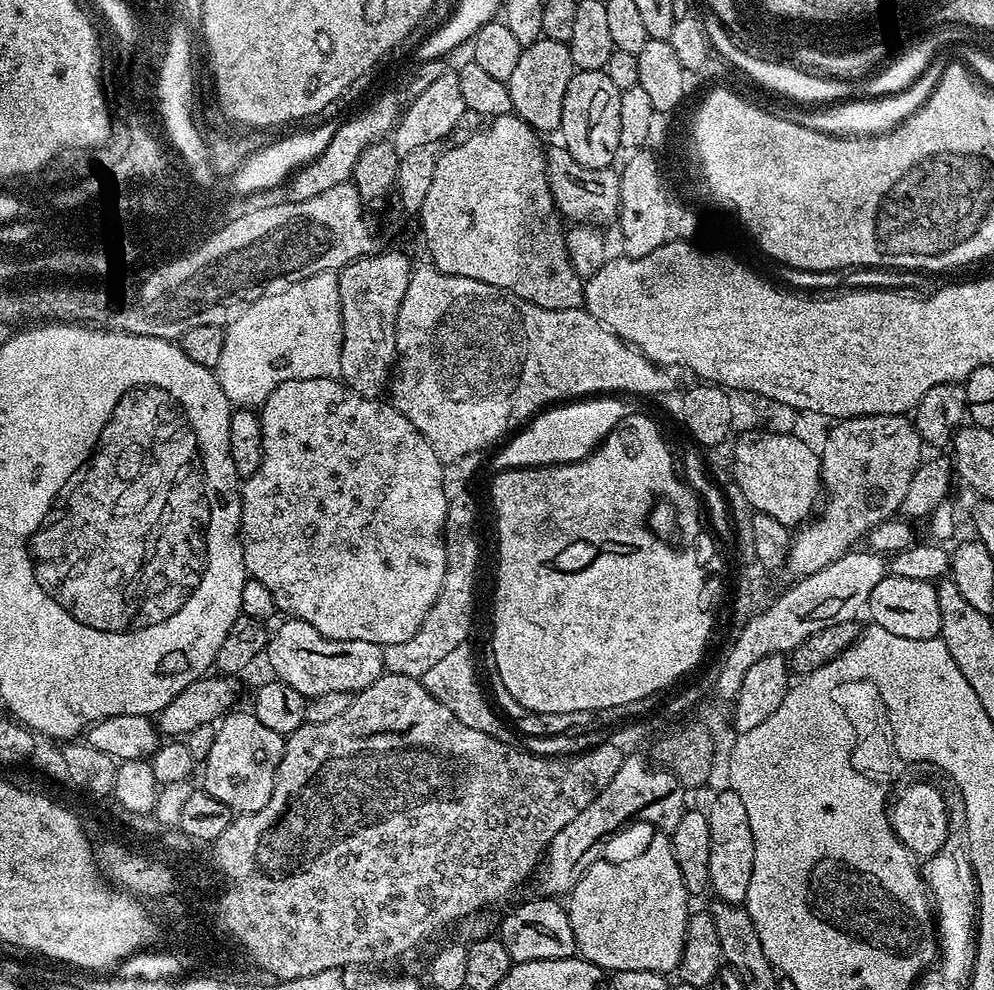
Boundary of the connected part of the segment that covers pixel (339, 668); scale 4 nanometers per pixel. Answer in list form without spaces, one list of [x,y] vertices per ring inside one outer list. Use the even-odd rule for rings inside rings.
[[[288,618],[269,635],[266,661],[272,667],[271,675],[277,680],[294,686],[307,698],[314,694],[327,694],[329,690],[357,693],[370,687],[383,676],[384,649],[374,642],[335,640],[326,638],[310,626],[310,622]]]

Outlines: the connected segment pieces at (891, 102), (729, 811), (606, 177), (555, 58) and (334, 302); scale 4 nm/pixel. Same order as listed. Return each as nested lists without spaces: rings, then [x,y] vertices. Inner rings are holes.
[[[937,58],[926,66],[926,70],[906,90],[896,92],[892,96],[879,98],[863,98],[864,100],[849,99],[847,102],[837,103],[835,106],[824,106],[819,110],[804,110],[798,116],[799,123],[805,124],[819,132],[830,132],[834,136],[862,136],[865,134],[879,134],[889,128],[897,128],[908,116],[913,116],[934,94],[938,82],[942,78],[946,67],[945,61]],[[821,111],[821,112],[820,112]]]
[[[723,790],[712,800],[712,805],[706,808],[708,813],[708,821],[710,822],[710,888],[714,893],[716,891],[715,899],[726,904],[743,905],[748,898],[748,891],[750,890],[750,874],[754,874],[754,834],[750,834],[750,814],[746,814],[746,805],[743,804],[742,798],[738,798],[738,794],[734,794],[731,790]]]
[[[557,146],[546,152],[548,185],[556,203],[556,211],[565,221],[576,226],[605,226],[617,219],[620,172],[615,167],[587,168],[578,163],[567,148]]]
[[[543,38],[534,41],[530,47],[521,51],[518,66],[514,66],[514,74],[510,74],[506,81],[510,90],[512,112],[523,118],[538,134],[559,133],[562,102],[566,98],[566,86],[570,86],[573,75],[574,69],[567,44]]]
[[[335,271],[314,274],[294,282],[278,294],[270,294],[248,305],[227,325],[222,342],[222,358],[215,366],[216,381],[222,386],[229,404],[259,406],[282,382],[302,378],[336,378],[342,362],[342,322],[340,321],[340,291]]]

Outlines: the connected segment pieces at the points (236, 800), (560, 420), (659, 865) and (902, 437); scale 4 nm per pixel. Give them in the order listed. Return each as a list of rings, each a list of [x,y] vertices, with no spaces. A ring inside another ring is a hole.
[[[233,710],[216,724],[214,746],[202,762],[204,768],[203,791],[226,802],[233,813],[257,812],[270,802],[274,790],[274,778],[284,753],[285,737],[274,734],[274,730],[262,726],[251,711]]]
[[[604,394],[599,398],[564,402],[541,411],[499,449],[501,452],[496,456],[495,467],[500,470],[535,468],[550,464],[571,464],[573,460],[581,460],[583,456],[590,455],[629,415],[630,408],[620,400],[623,399]]]
[[[656,834],[656,837],[641,850],[637,856],[632,856],[629,860],[620,860],[615,864],[612,860],[600,860],[597,864],[589,863],[583,869],[580,881],[573,886],[570,895],[566,900],[568,909],[568,917],[570,918],[570,926],[574,930],[574,938],[576,939],[576,947],[579,955],[585,960],[589,960],[591,964],[607,970],[609,973],[615,974],[622,970],[654,970],[665,974],[672,974],[679,969],[680,959],[682,958],[682,946],[686,938],[686,926],[690,915],[690,897],[686,886],[682,882],[682,874],[678,874],[678,862],[674,862],[674,854],[672,853],[672,841],[667,835]]]
[[[907,415],[855,416],[849,420],[837,420],[831,426],[833,428],[824,440],[824,448],[819,449],[820,482],[826,499],[819,515],[799,525],[795,529],[792,543],[788,545],[786,572],[789,572],[792,578],[809,576],[822,570],[822,566],[838,562],[838,558],[853,551],[859,545],[856,543],[859,540],[861,543],[874,526],[884,520],[893,519],[900,512],[902,498],[906,498],[906,490],[910,490],[910,478],[914,478],[922,463],[922,441],[915,423]]]

